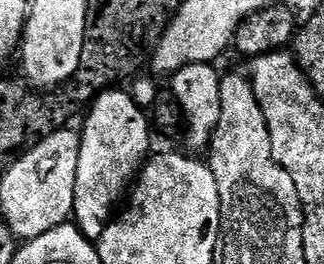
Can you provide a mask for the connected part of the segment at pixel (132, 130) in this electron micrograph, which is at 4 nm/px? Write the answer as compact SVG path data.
M110 88L92 99L88 107L89 115L85 118L85 130L80 131L81 151L79 172L75 176L72 217L77 229L90 240L103 236L115 214L113 205L122 201L123 195L130 189L131 183L151 154L151 122L146 111L135 104L132 93L125 91L124 94L117 89L121 88Z

